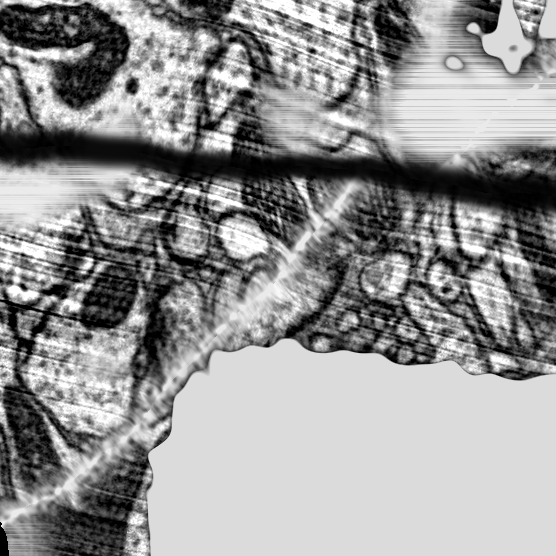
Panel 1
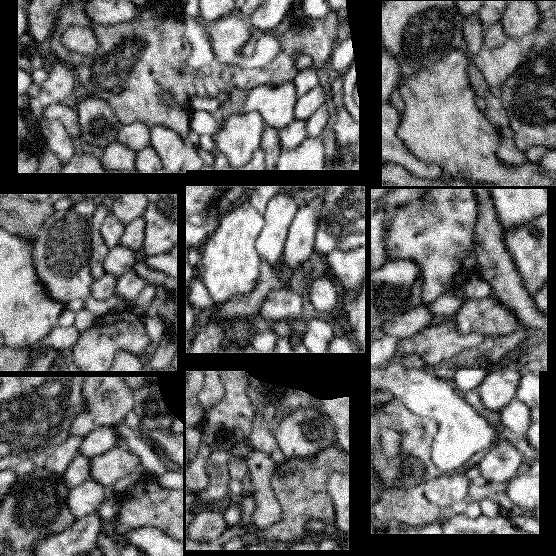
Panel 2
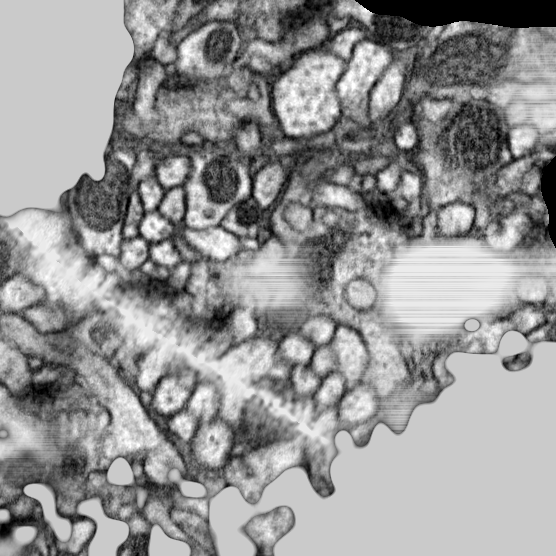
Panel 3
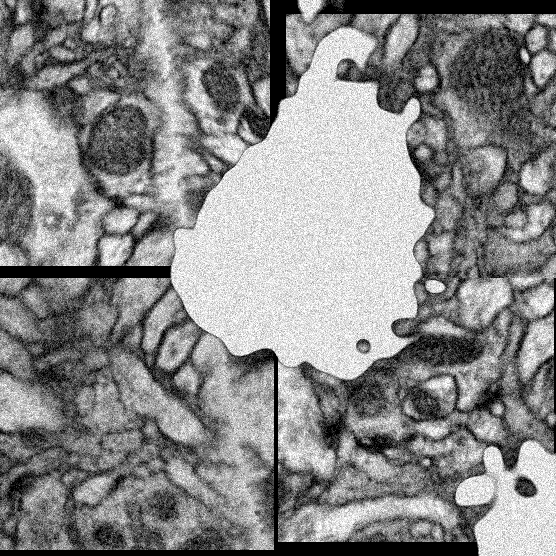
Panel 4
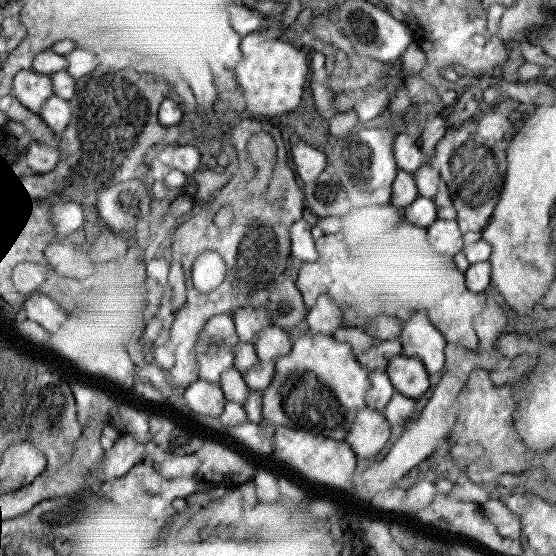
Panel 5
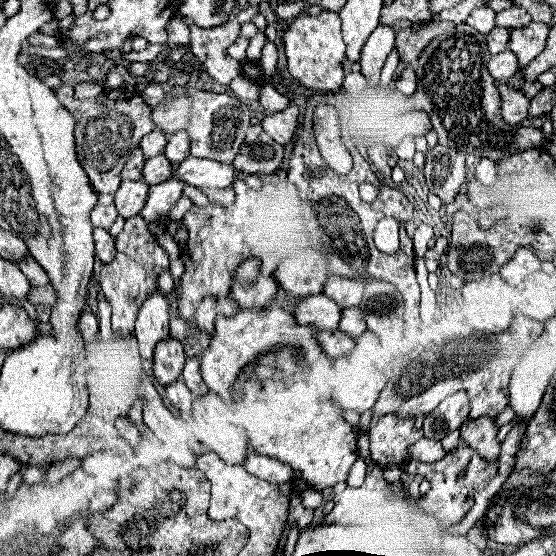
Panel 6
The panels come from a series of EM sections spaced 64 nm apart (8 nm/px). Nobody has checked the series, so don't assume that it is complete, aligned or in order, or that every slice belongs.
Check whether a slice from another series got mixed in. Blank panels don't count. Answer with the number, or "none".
1

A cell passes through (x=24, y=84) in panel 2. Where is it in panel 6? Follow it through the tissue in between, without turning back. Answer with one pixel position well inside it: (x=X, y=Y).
(x=200, y=173)

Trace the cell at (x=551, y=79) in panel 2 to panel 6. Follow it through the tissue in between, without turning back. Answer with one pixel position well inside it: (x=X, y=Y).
(x=390, y=439)

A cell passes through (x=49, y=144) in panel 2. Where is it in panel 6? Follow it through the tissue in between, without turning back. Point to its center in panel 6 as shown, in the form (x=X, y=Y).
(x=253, y=291)

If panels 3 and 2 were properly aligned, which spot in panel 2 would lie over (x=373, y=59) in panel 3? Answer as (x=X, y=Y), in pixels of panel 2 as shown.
(x=284, y=211)

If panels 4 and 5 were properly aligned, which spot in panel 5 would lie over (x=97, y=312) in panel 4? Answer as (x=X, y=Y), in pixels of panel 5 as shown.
(x=491, y=314)

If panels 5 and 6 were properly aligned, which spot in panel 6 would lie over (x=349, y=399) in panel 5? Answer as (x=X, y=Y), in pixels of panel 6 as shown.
(x=224, y=379)

